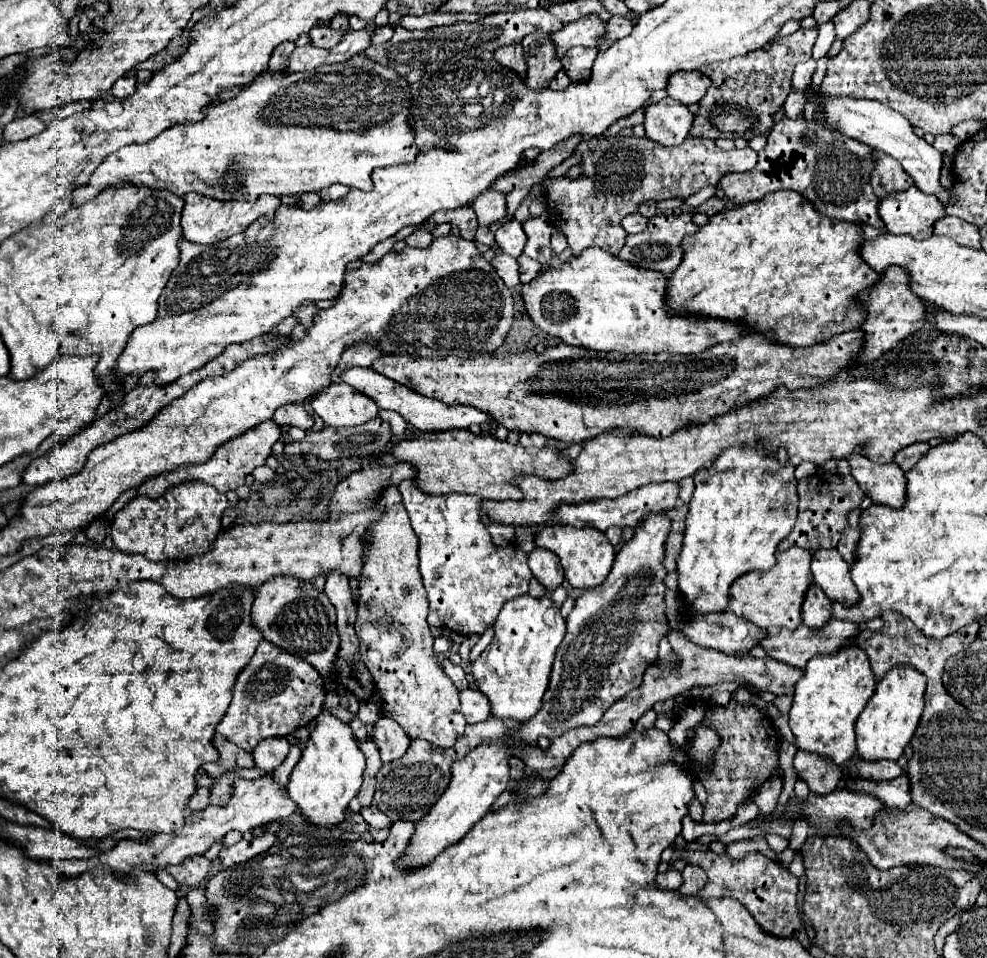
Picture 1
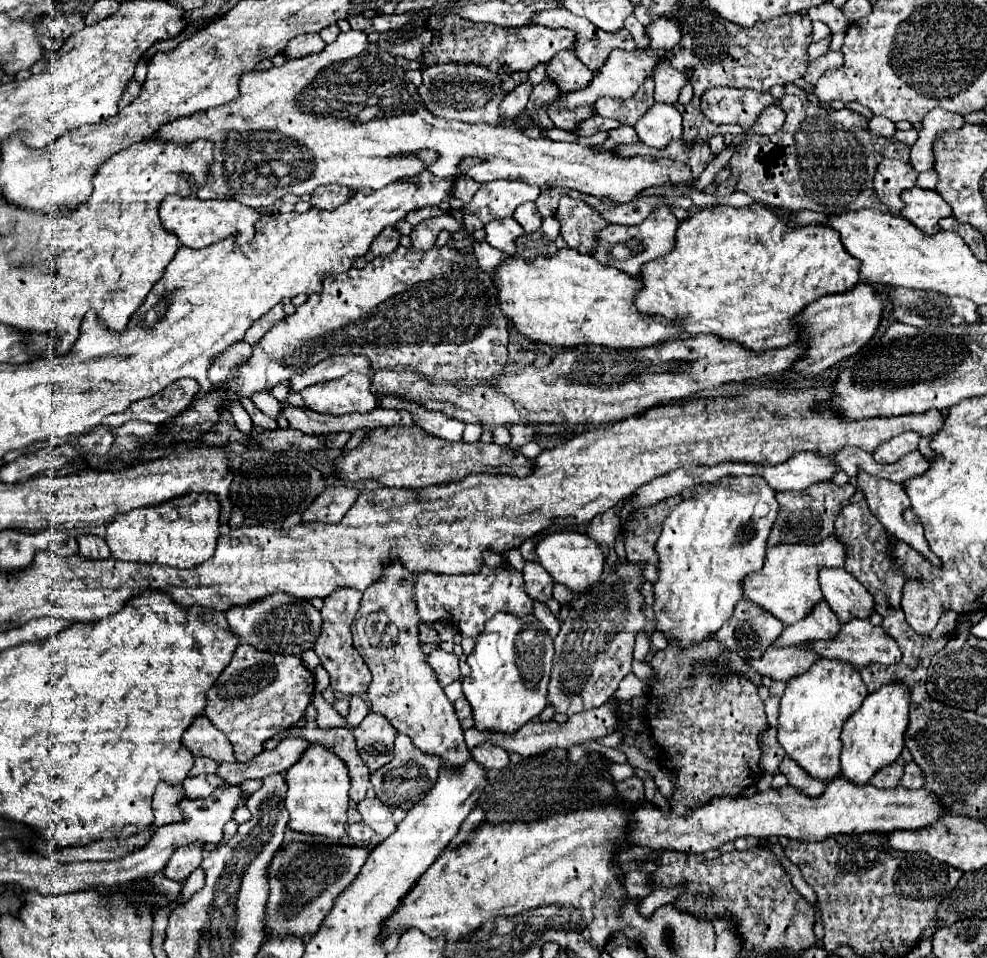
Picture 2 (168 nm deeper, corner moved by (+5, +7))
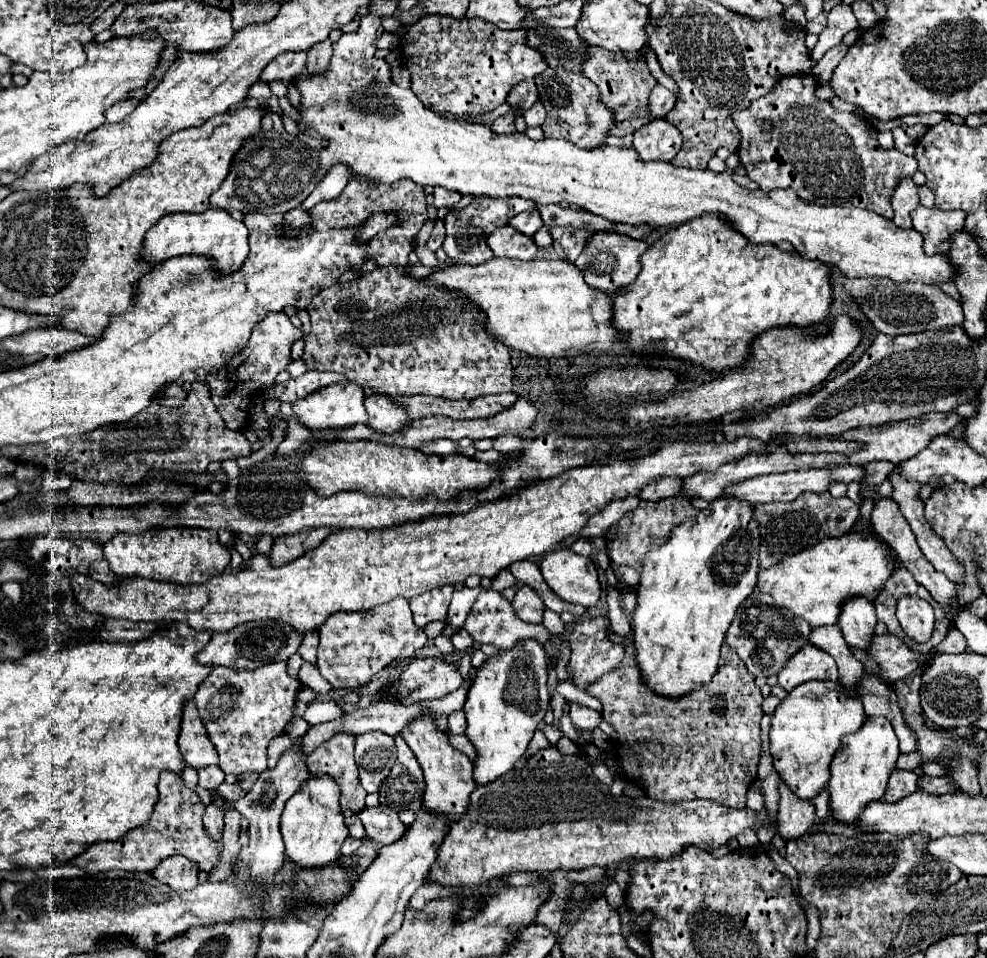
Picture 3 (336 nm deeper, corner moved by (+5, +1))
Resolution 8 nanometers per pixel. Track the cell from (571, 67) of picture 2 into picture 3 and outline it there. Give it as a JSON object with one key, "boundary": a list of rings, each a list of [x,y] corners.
{"boundary":[[[547,68],[535,78],[535,84],[539,90],[539,100],[547,110],[547,120],[541,126],[545,138],[565,138],[585,150],[605,144],[615,120],[613,112],[601,102],[601,92],[589,78],[563,68]]]}

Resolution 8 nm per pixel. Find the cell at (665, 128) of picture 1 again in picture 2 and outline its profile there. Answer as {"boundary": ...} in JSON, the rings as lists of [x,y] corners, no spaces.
{"boundary":[[[657,102],[653,104],[635,124],[635,130],[639,134],[639,140],[645,142],[651,148],[665,148],[671,140],[681,138],[681,114],[675,108],[675,104],[665,104],[665,102]]]}

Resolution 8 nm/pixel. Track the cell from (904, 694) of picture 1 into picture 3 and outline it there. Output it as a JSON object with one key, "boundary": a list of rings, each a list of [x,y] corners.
{"boundary":[[[867,718],[857,734],[849,734],[849,738],[845,738],[843,746],[845,748],[831,762],[831,780],[827,784],[827,790],[831,816],[839,824],[849,826],[857,822],[859,814],[869,802],[883,798],[889,774],[895,768],[895,760],[899,756],[899,742],[889,720]]]}

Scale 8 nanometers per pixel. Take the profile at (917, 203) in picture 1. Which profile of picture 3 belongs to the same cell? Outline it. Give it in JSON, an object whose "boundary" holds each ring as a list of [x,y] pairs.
{"boundary":[[[917,206],[911,214],[913,228],[923,236],[925,254],[949,254],[953,234],[961,232],[965,226],[965,212],[949,210],[943,212],[939,208]]]}

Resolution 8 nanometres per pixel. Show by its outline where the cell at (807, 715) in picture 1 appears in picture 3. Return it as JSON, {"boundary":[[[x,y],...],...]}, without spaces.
{"boundary":[[[805,682],[805,686],[797,686],[789,692],[789,696],[773,712],[769,752],[773,756],[775,770],[797,798],[811,800],[827,786],[829,764],[841,750],[841,738],[859,730],[863,722],[865,712],[861,698],[845,694],[837,682]]]}

